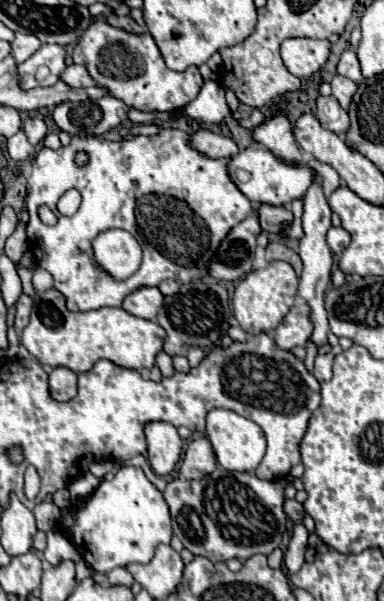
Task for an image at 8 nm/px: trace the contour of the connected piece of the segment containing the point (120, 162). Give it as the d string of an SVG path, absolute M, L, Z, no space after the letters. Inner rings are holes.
M165 128L159 134L135 136L133 140L119 140L119 142L109 142L95 136L89 138L73 136L71 144L59 150L41 148L33 162L33 170L29 176L29 190L25 198L25 206L31 216L27 224L27 236L35 262L53 276L55 288L67 298L67 308L79 312L99 310L103 306L121 306L127 294L143 286L159 286L159 282L167 278L181 280L185 284L199 278L207 278L207 266L213 260L223 238L235 224L239 224L253 212L249 198L229 178L227 164L229 158L209 158L199 150L195 150L191 146L189 134L175 128ZM77 152L85 152L89 156L89 162L85 166L77 166L75 162ZM71 188L77 188L79 194L83 196L81 210L77 210L77 214L73 216L63 216L57 212L57 200ZM39 204L47 204L55 212L57 216L55 226L43 226L43 222L37 216ZM107 228L129 230L143 246L141 268L123 282L111 280L91 260L91 236L97 236Z

